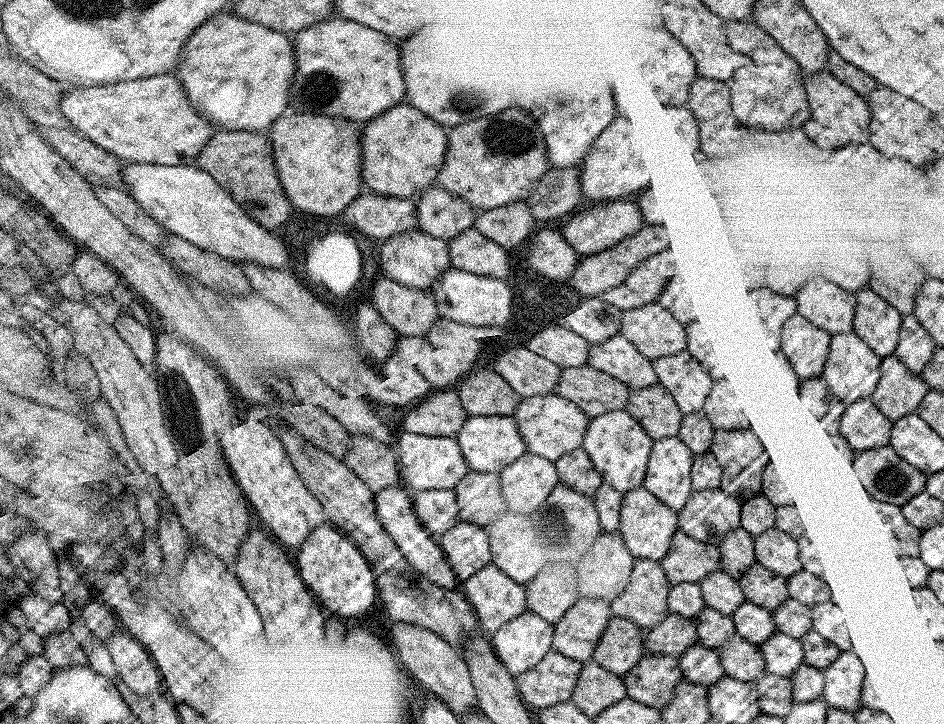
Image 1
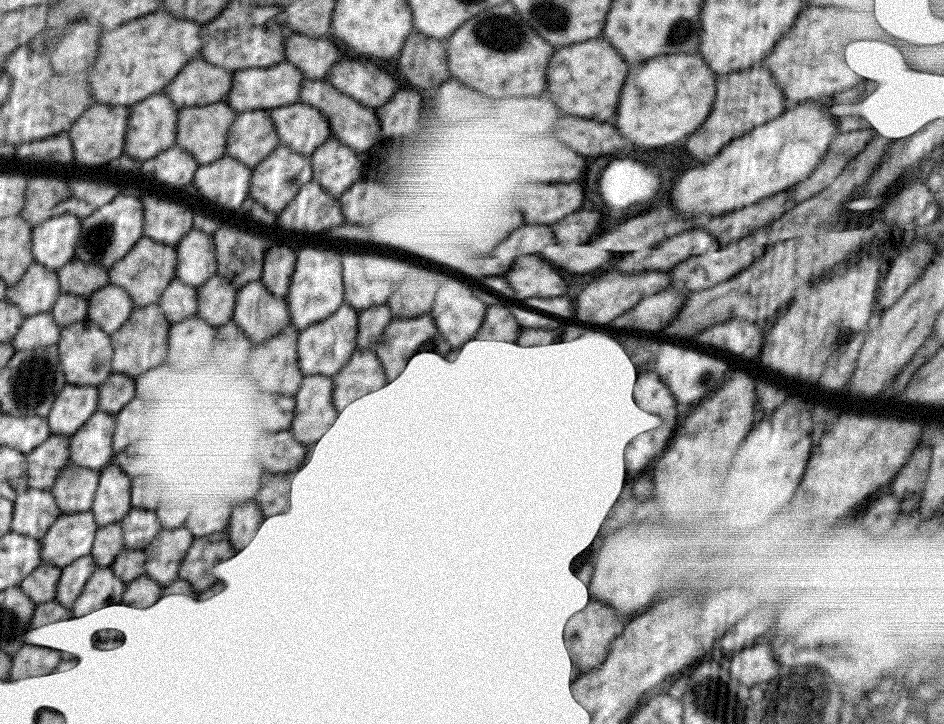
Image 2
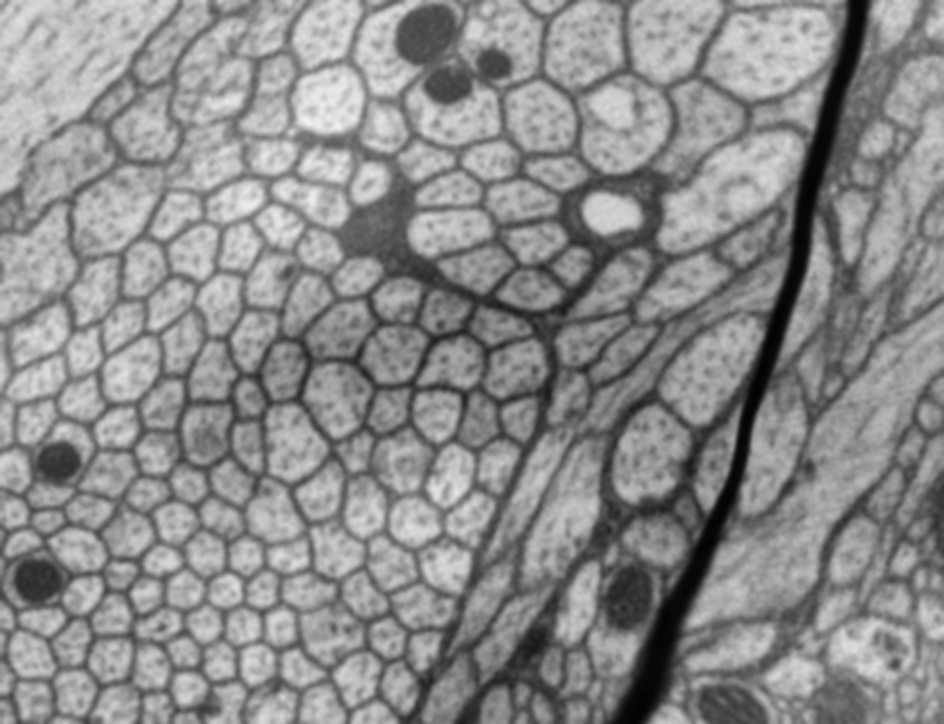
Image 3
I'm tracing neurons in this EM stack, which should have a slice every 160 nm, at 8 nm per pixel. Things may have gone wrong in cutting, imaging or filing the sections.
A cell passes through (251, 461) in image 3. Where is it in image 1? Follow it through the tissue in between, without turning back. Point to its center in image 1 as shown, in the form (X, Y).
(705, 471)

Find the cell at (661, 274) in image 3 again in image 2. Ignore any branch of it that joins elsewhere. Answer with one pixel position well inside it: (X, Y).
(718, 260)

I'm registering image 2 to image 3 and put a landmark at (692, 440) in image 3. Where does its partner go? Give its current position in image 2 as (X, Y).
(672, 407)

